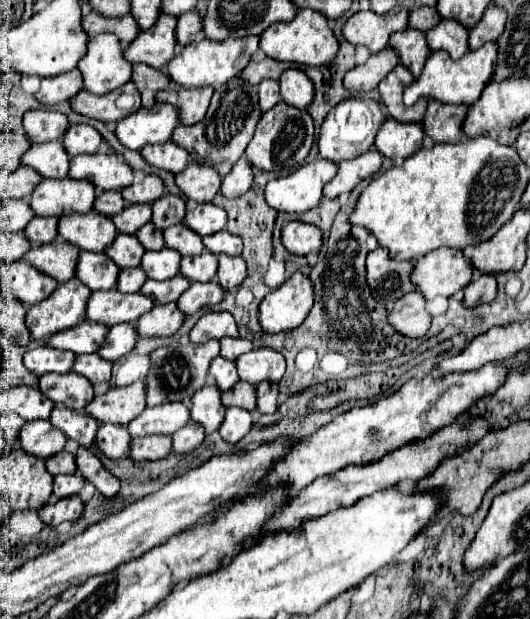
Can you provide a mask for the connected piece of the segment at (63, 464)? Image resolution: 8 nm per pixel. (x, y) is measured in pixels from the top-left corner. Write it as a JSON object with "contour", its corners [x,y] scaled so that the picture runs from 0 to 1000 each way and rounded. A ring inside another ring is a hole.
{"contour":[[[119,725],[111,729],[108,735],[85,742],[85,754],[96,767],[111,767],[111,764],[142,764],[145,761],[145,751],[142,751],[142,742],[138,742],[138,732]]]}

